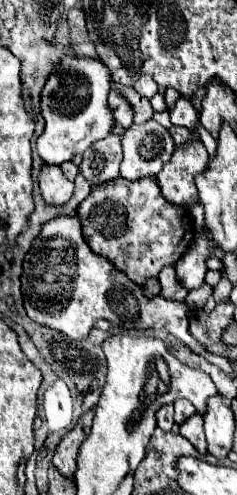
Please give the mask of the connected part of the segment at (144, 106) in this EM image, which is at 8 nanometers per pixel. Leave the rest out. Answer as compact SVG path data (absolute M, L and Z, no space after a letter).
M111 83L111 91L119 91L119 95L123 95L123 99L127 99L133 107L133 121L135 123L145 123L149 119L153 119L153 107L149 103L149 99L143 99L133 87L123 87L121 83Z

